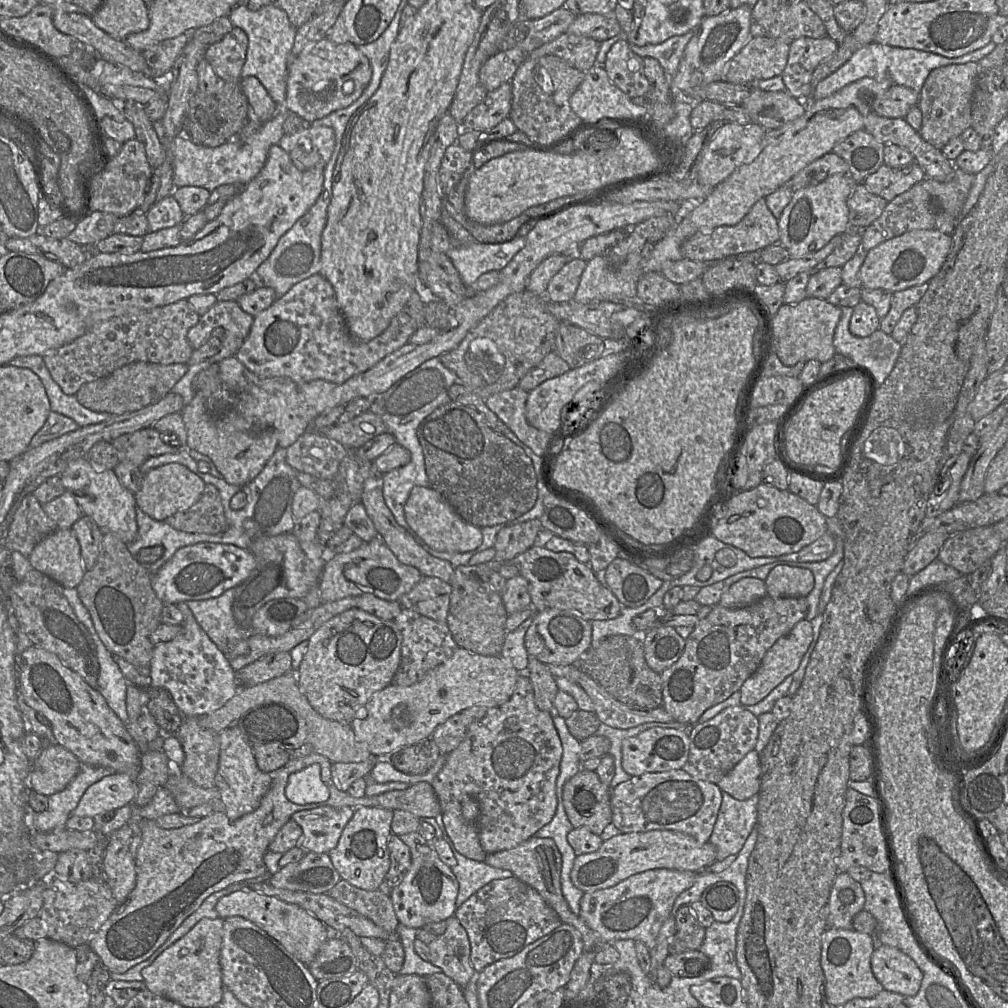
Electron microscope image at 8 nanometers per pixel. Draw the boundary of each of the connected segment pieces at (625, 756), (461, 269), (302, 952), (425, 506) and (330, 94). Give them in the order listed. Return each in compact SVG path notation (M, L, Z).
M653 727L622 742L622 767L631 776L682 769L688 759L689 735L685 730Z
M516 235L500 243L475 242L451 247L445 255L452 261L462 282L471 288L479 276L489 271L501 271L526 244L526 236Z
M243 889L223 896L216 904L216 911L223 920L229 917L243 917L253 922L307 966L314 960L322 944L330 936L337 936L315 916L298 905L254 890Z
M415 486L405 503L404 514L410 528L436 551L465 553L477 549L483 542L481 529L464 521L443 496L431 487Z
M326 38L303 53L291 57L288 67L286 106L307 122L321 119L331 112L355 102L372 77L370 60L351 43L335 43Z

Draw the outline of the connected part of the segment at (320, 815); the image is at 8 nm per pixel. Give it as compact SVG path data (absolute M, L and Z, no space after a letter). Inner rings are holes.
M328 805L297 811L292 818L302 828L299 843L307 852L327 853L336 847L342 830L353 816L354 808Z

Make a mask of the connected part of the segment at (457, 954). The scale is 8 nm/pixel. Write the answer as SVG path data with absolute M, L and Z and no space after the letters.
M457 918L445 920L445 932L428 944L429 962L457 983L462 989L478 974L470 962L470 942L466 930Z

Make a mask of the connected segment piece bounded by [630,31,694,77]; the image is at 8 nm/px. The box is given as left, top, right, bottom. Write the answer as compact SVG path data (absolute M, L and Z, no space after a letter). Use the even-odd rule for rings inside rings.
M693 31L684 35L673 36L658 44L637 46L630 44L631 50L641 58L652 57L659 61L665 73L672 77L677 73L684 50L694 36Z

